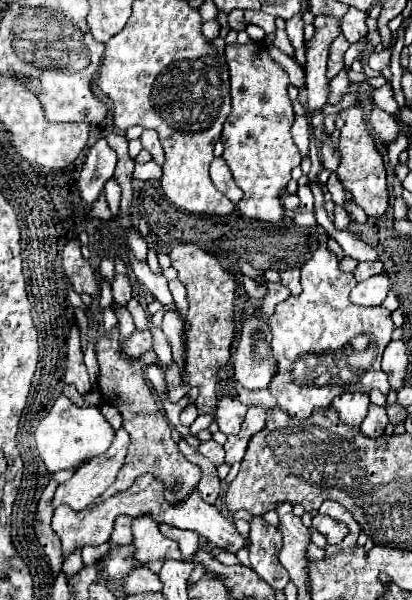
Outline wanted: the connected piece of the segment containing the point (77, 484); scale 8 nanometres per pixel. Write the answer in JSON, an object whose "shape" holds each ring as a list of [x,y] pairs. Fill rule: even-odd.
{"shape":[[[120,428],[112,446],[104,454],[100,454],[100,458],[92,458],[92,462],[80,466],[80,470],[76,470],[76,474],[68,482],[62,482],[58,486],[52,498],[52,506],[56,508],[60,504],[66,504],[74,512],[80,512],[90,502],[94,502],[116,479],[129,443],[128,432]]]}

